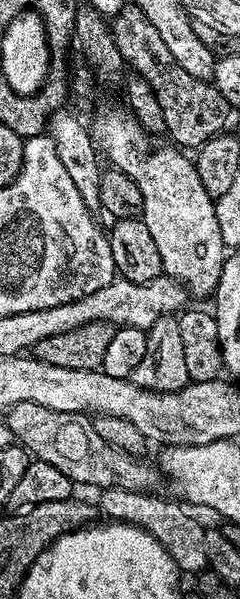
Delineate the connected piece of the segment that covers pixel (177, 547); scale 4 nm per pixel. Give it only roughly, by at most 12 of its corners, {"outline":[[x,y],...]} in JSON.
{"outline":[[107,488],[102,517],[136,524],[182,573],[207,568],[205,528],[158,494]]}

